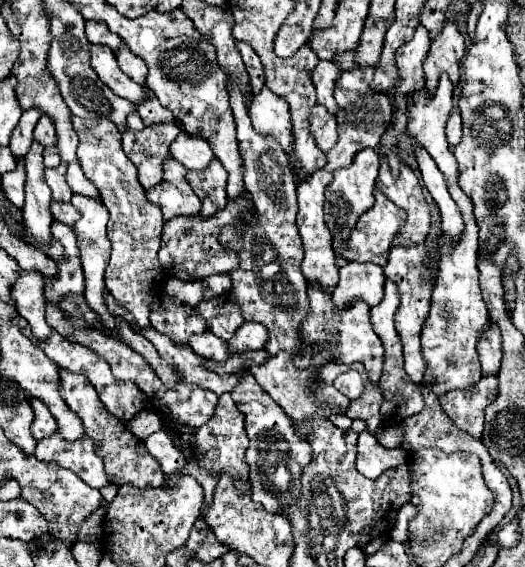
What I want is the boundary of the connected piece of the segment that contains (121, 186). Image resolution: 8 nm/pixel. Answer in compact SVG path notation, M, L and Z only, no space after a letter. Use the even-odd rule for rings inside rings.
M72 115L72 125L80 139L78 161L82 165L82 171L98 187L102 203L110 211L108 239L112 243L112 257L106 267L106 289L116 299L116 303L134 317L132 325L122 315L114 315L116 333L154 367L154 371L162 381L166 381L166 385L176 385L180 381L176 371L166 365L158 357L156 347L144 335L140 335L140 331L150 325L150 301L154 299L154 293L158 293L158 287L164 279L164 269L158 263L160 235L164 225L162 211L146 199L146 193L142 193L142 185L138 185L138 177L134 175L134 165L130 165L130 159L122 151L122 137L116 125L110 125L110 121L104 119L80 119L76 115Z

